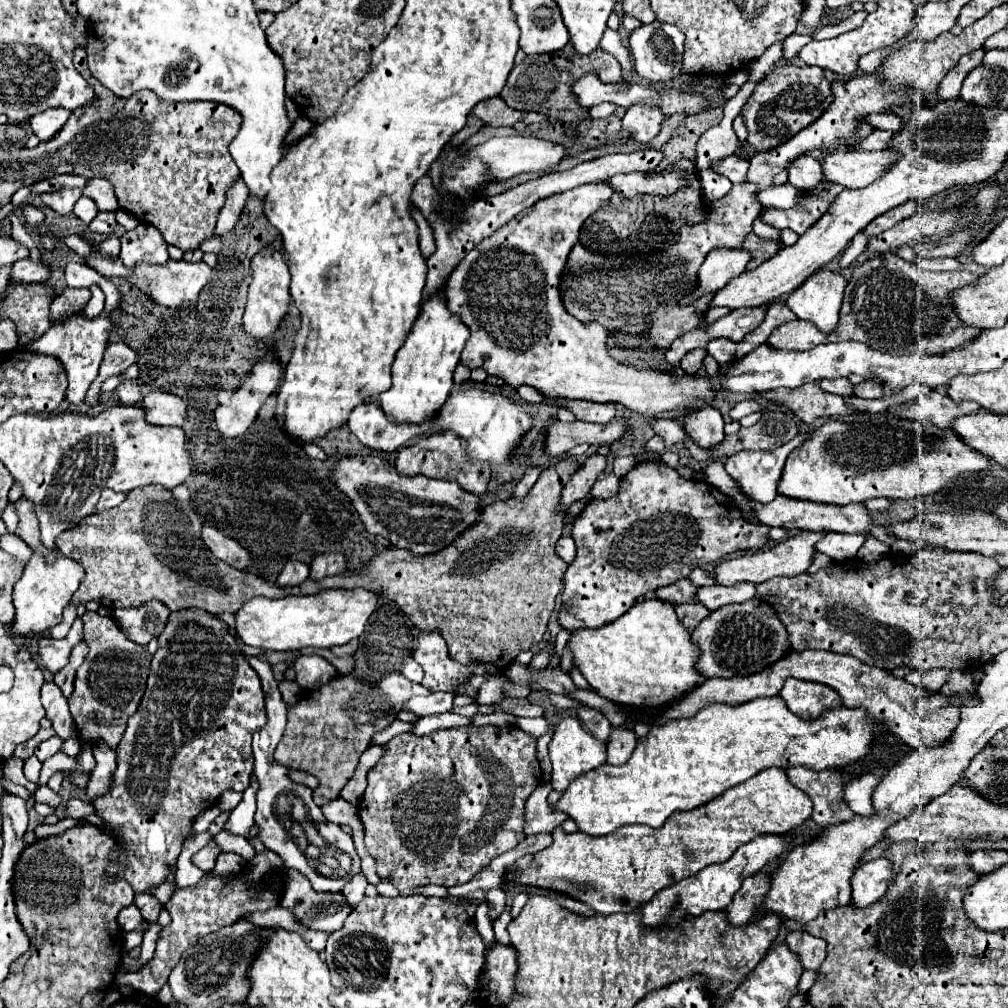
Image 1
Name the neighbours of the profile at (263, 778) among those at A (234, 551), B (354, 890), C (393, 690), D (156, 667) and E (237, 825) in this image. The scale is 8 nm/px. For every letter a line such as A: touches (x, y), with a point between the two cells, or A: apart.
A: apart
B: touches (350, 879)
C: touches (314, 801)
D: touches (252, 743)
E: touches (255, 796)

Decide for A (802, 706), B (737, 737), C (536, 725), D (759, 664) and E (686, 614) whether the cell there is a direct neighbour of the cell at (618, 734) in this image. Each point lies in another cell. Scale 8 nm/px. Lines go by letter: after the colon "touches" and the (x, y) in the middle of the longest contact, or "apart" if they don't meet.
A: apart
B: touches (627, 760)
C: apart
D: apart
E: apart

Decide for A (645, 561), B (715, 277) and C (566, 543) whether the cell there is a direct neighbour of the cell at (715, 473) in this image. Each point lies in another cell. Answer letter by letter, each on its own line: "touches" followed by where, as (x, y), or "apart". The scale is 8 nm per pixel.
A: touches (722, 491)
B: apart
C: apart

